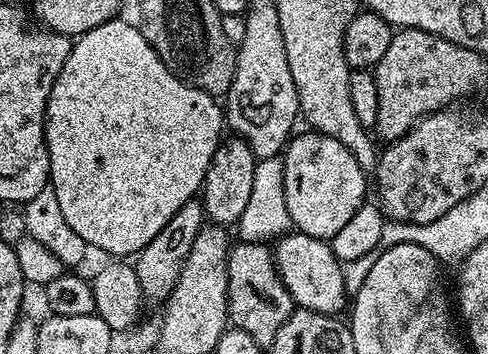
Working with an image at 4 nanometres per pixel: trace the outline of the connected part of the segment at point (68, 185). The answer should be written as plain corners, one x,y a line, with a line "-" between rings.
117,17
98,25
98,29
90,29
84,35
79,36
73,42
72,51
66,57
58,77
50,89
48,104
44,109
44,145
48,150
48,178
50,180
51,191
58,199
59,208
66,224
78,233
82,241
89,248
97,247
100,251
105,251
108,257
132,257
141,251
182,209
182,205
193,202
197,198
198,192
204,186
206,169
214,157
216,147
222,141
220,130
225,130
226,115
215,98
207,95
202,89
194,89
189,83
184,83
170,70
164,62
154,53
154,49
146,41
146,37
140,31
139,26
124,22

